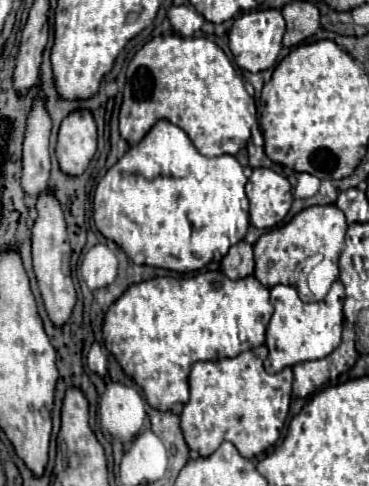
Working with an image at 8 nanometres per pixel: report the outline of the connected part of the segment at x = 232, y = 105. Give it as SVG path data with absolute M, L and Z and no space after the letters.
M178 34L156 36L128 64L120 134L130 144L136 144L160 118L178 124L204 156L236 154L250 140L250 128L256 124L256 104L218 44L208 38L184 38Z

